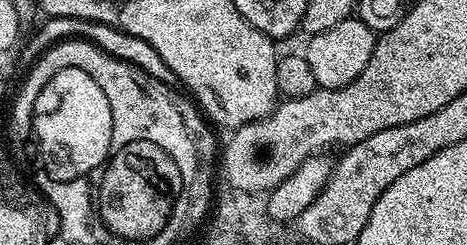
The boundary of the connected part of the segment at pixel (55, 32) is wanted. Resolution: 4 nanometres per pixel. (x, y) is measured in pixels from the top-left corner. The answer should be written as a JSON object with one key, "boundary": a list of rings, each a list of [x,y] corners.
{"boundary":[[[52,16],[43,19],[41,22],[43,24],[35,30],[34,37],[27,44],[25,41],[17,49],[19,73],[25,74],[29,72],[38,63],[38,59],[54,45],[61,44],[67,40],[85,40],[88,44],[95,44],[101,52],[106,52],[108,55],[122,60],[125,64],[133,66],[139,73],[145,74],[147,72],[152,79],[159,80],[162,84],[171,84],[172,86],[178,84],[176,74],[166,65],[164,58],[160,58],[160,54],[156,54],[156,50],[152,50],[152,46],[148,46],[148,42],[144,42],[139,36],[121,32],[119,28],[113,28],[107,24],[97,24],[80,18],[56,18]]]}

